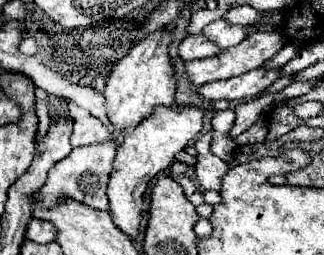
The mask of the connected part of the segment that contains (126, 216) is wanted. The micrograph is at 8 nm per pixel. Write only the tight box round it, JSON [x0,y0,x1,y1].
[108,106,204,234]

